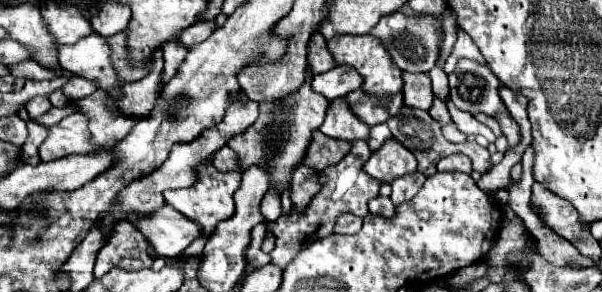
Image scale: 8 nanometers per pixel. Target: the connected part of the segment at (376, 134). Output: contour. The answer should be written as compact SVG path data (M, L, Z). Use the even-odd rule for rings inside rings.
M381 123L381 125L377 125L377 127L371 127L367 145L369 145L371 151L377 151L377 149L381 147L381 143L383 143L385 139L389 139L389 137L391 137L391 131L389 131L387 123Z

